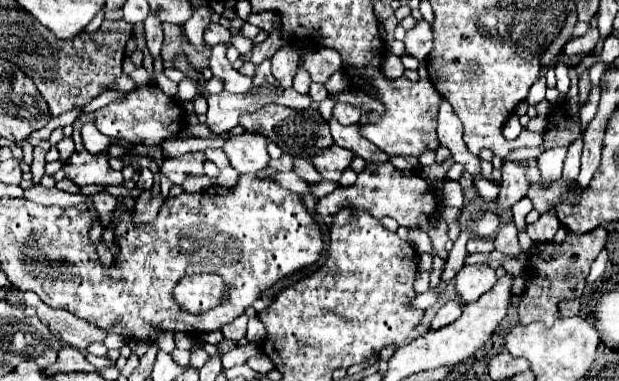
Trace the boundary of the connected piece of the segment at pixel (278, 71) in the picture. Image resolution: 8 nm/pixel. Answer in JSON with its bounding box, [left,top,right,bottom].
[270,47,300,89]

